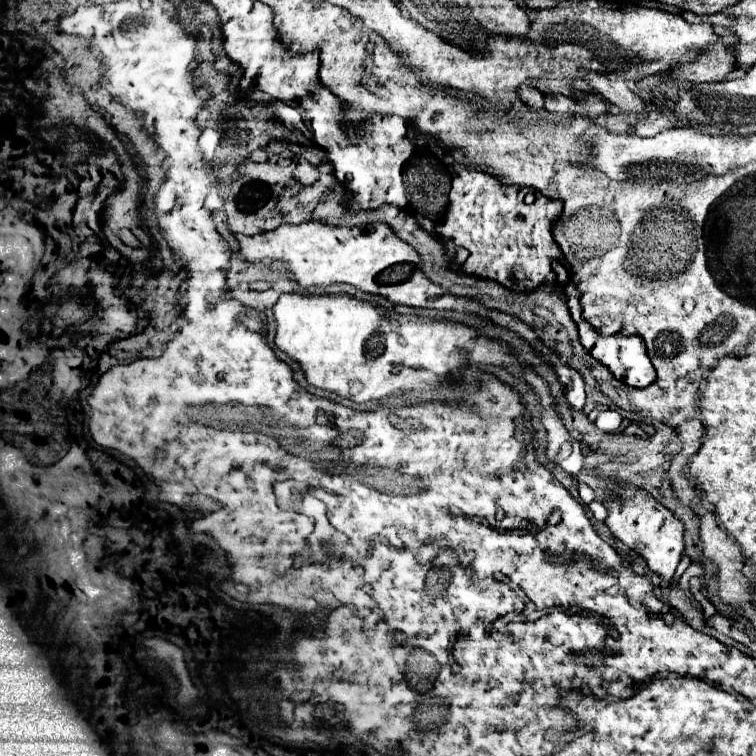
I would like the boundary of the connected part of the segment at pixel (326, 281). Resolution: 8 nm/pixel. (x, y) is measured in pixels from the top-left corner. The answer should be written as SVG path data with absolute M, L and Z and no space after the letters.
M310 220L304 222L304 226L292 226L282 224L272 232L262 232L256 236L244 236L234 234L238 242L240 256L250 262L262 262L262 260L274 260L280 262L280 266L290 274L294 282L298 282L302 292L314 292L334 286L334 284L350 284L366 294L378 294L394 304L402 304L408 308L426 308L426 300L436 296L440 288L432 284L426 276L410 276L410 282L398 282L392 286L392 282L384 282L380 274L394 264L404 264L418 260L418 254L412 246L398 240L392 230L388 230L386 224L376 224L374 228L334 228L326 226L322 222Z

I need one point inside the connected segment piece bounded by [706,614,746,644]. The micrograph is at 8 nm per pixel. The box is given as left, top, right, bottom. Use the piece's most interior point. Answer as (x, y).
(721, 623)

